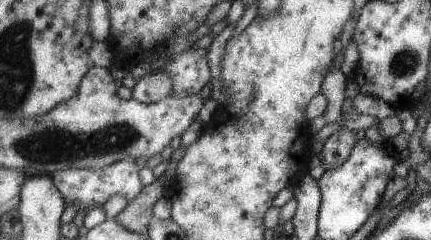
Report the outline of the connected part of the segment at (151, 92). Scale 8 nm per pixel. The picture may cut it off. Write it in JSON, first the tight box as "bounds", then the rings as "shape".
{"bounds":[131,69,171,103],"shape":[[[156,69],[147,72],[131,89],[132,98],[140,103],[154,103],[163,100],[163,98],[171,97],[171,80],[169,74]]]}

